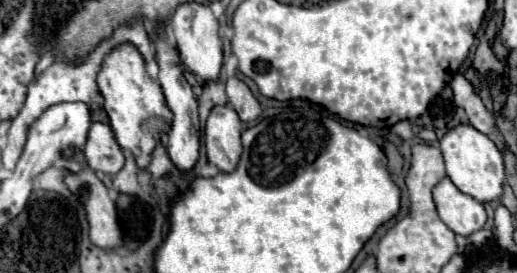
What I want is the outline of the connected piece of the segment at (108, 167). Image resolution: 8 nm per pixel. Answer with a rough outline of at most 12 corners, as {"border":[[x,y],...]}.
{"border":[[92,123],[84,145],[86,165],[116,175],[124,153],[110,125]]}

